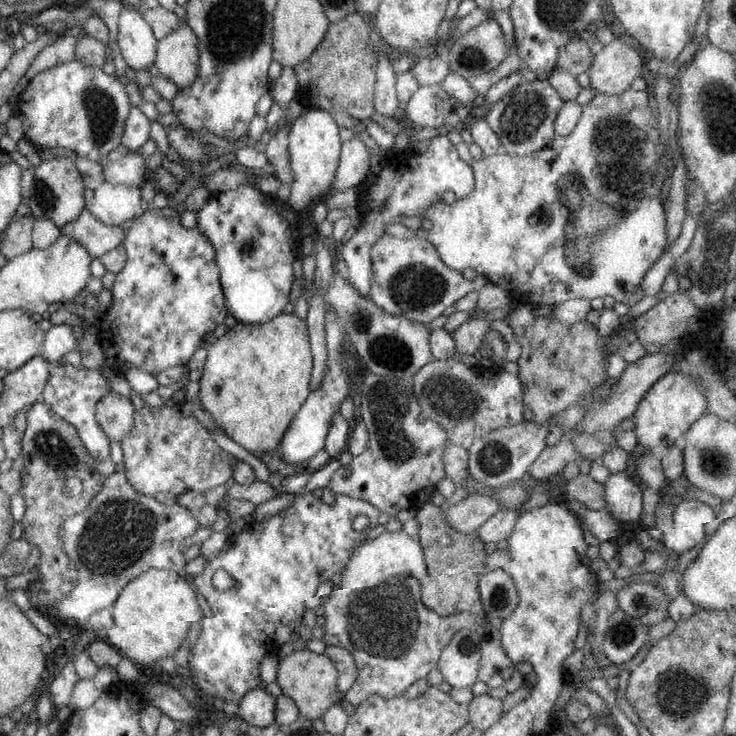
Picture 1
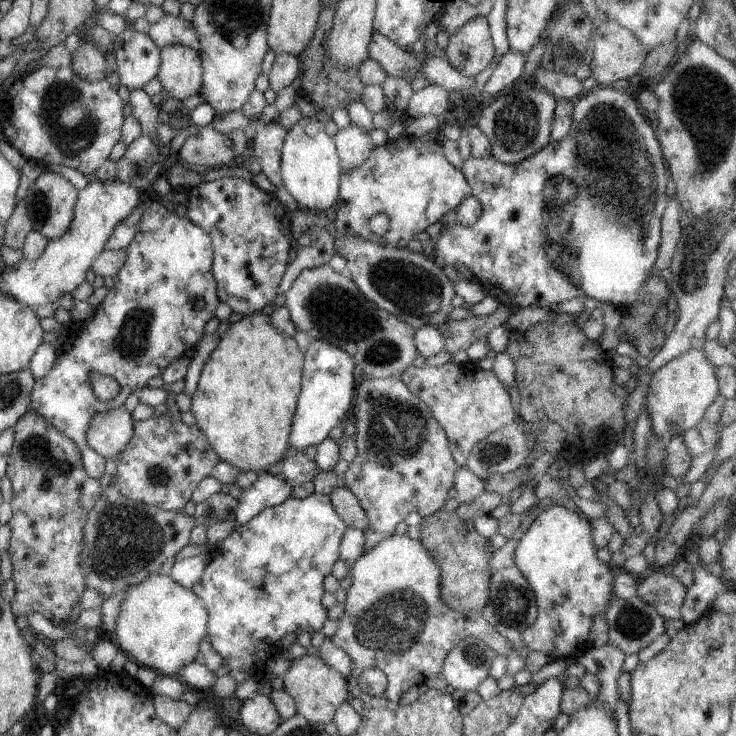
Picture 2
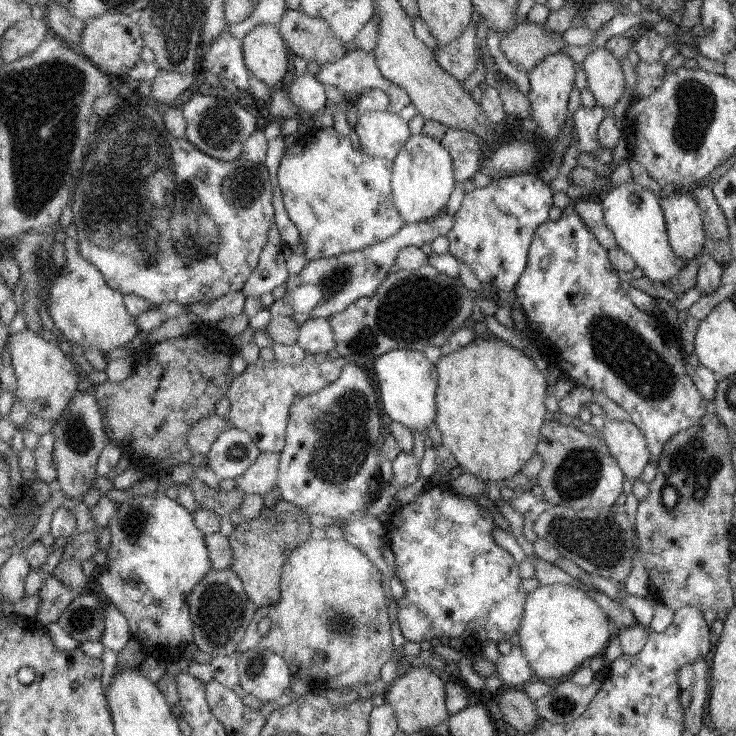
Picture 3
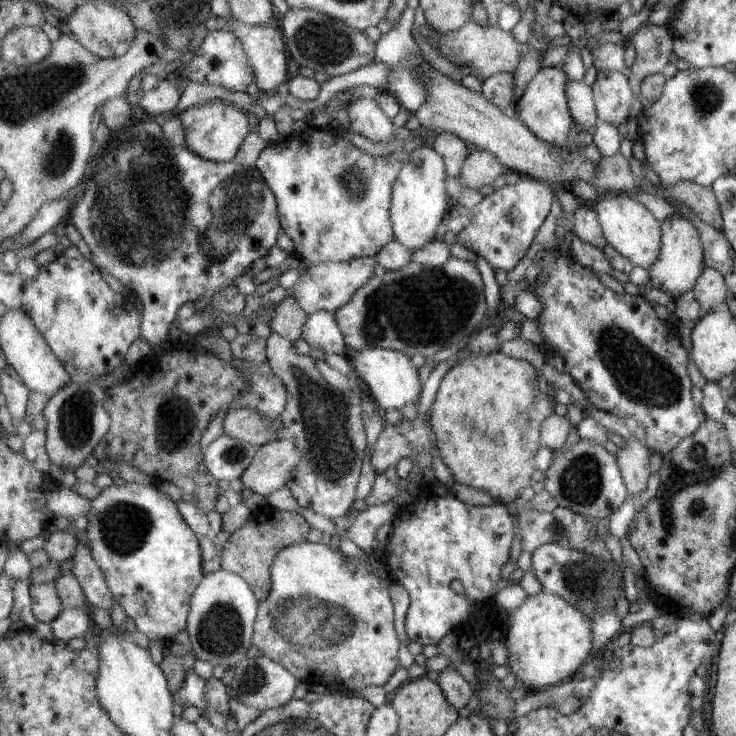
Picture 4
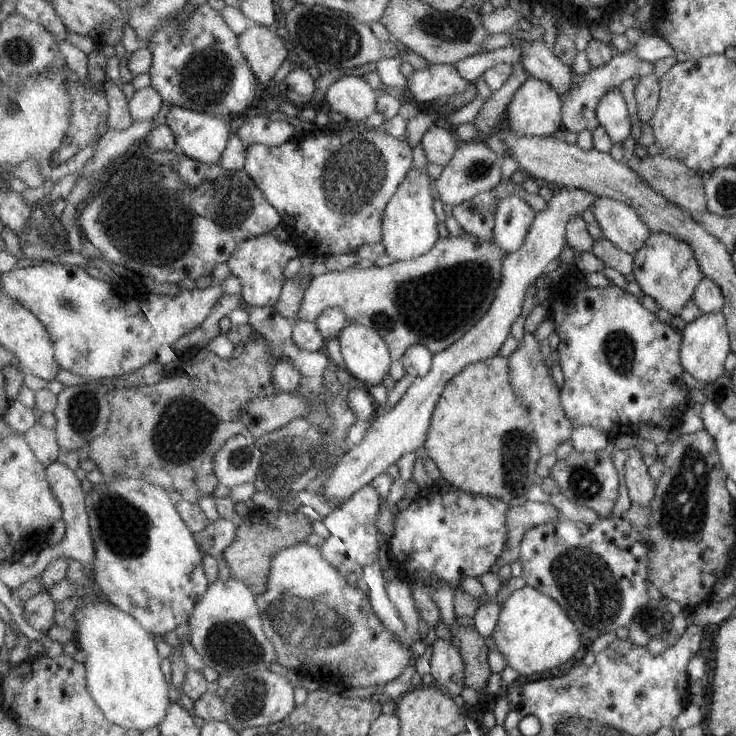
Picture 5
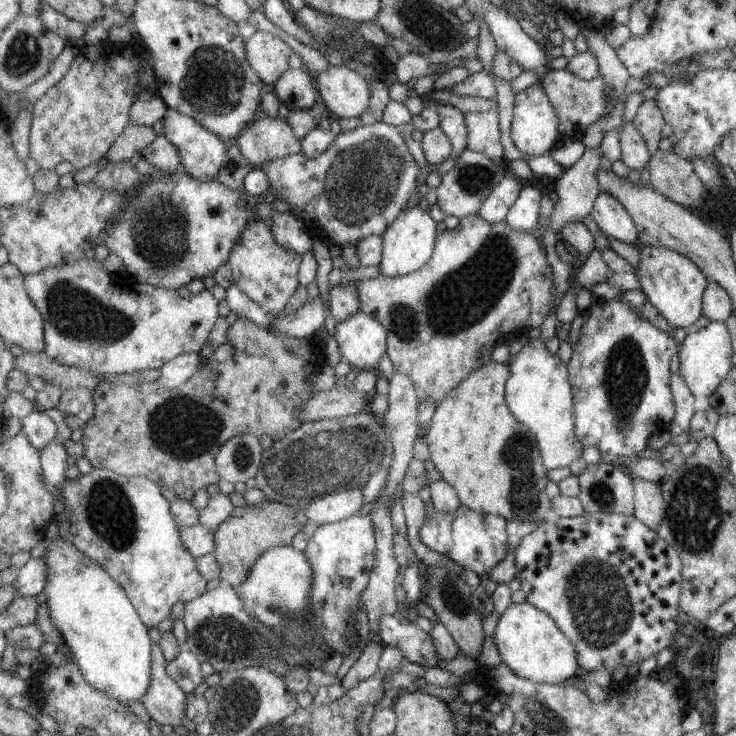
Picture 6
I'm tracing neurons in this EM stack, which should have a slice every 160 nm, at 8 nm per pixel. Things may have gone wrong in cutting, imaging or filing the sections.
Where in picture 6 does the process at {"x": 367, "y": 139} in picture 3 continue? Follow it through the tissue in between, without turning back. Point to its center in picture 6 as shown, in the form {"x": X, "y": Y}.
{"x": 346, "y": 93}

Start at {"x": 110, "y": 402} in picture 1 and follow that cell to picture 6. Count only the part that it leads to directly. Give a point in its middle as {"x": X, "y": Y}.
{"x": 651, "y": 507}

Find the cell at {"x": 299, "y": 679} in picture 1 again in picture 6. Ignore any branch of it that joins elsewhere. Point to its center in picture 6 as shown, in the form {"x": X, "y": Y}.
{"x": 423, "y": 720}

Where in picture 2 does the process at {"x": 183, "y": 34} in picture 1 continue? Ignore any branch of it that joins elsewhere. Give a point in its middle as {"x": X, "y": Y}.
{"x": 178, "y": 72}

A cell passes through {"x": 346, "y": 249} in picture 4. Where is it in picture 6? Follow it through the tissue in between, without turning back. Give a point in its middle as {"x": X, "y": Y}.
{"x": 361, "y": 185}

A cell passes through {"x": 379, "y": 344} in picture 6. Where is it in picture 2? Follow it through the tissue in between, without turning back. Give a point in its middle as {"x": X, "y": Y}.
{"x": 325, "y": 392}

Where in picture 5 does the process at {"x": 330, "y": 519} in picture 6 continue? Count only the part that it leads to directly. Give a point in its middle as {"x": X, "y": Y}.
{"x": 406, "y": 427}

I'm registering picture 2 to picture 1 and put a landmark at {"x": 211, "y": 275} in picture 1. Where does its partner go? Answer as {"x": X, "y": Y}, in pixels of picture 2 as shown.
{"x": 206, "y": 276}

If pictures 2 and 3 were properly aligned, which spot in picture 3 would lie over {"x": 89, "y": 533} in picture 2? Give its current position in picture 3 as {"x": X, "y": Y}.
{"x": 646, "y": 533}

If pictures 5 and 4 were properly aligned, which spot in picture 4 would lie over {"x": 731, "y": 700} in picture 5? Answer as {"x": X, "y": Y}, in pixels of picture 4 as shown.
{"x": 735, "y": 706}

